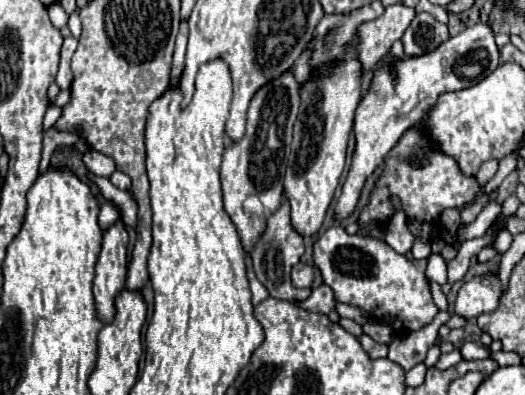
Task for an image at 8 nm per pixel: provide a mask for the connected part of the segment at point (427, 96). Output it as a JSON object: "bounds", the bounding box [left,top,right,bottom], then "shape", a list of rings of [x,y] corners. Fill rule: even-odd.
{"bounds":[336,24,500,218],"shape":[[[476,24],[472,28],[466,28],[458,36],[448,38],[438,50],[430,54],[418,58],[404,58],[402,66],[398,66],[398,78],[390,78],[386,70],[378,68],[368,94],[360,100],[360,106],[356,110],[356,152],[342,196],[336,204],[336,216],[346,218],[354,212],[366,178],[382,164],[382,158],[396,146],[398,138],[410,126],[418,124],[430,112],[430,108],[436,106],[440,94],[464,90],[478,84],[490,72],[494,72],[498,64],[500,50],[494,42],[494,30],[486,24]]]}

